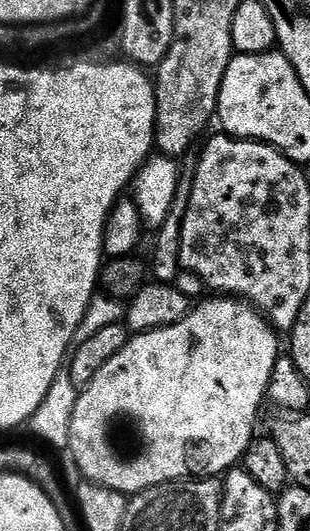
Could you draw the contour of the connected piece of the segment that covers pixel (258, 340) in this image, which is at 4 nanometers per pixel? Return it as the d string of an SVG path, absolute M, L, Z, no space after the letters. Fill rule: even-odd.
M215 294L210 298L212 300L200 299L188 312L187 317L173 326L152 328L149 332L132 335L126 346L117 354L113 354L113 358L109 358L109 362L105 362L105 366L101 366L101 370L97 370L97 374L90 380L87 387L80 391L79 401L73 410L69 453L71 452L76 466L87 475L84 477L90 483L113 488L124 494L134 494L144 492L146 488L152 488L170 480L181 480L196 476L218 477L242 461L249 442L256 435L255 419L259 416L259 407L265 404L273 366L281 355L280 337L275 329L267 323L266 318L255 311L246 299L232 298L222 294Z

